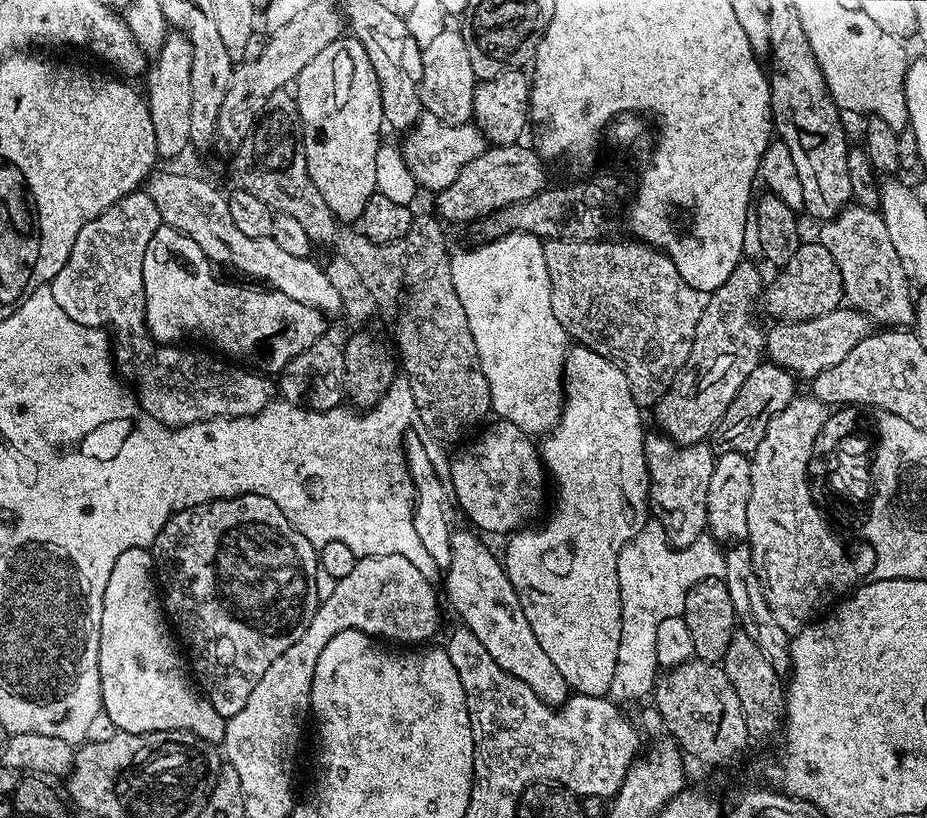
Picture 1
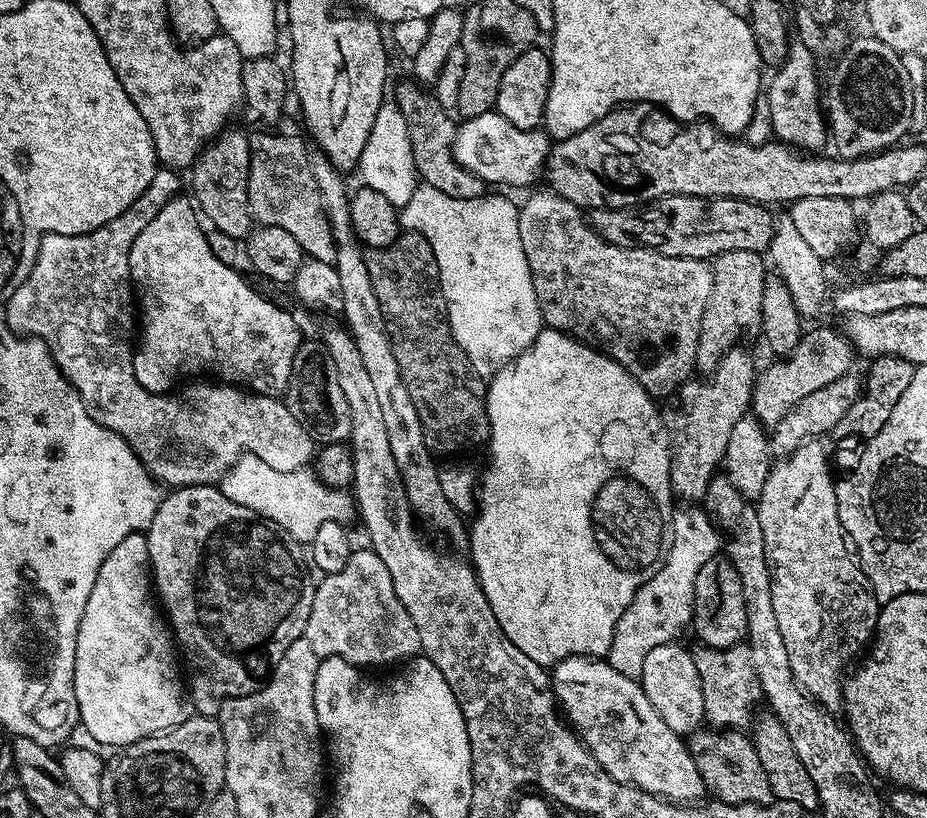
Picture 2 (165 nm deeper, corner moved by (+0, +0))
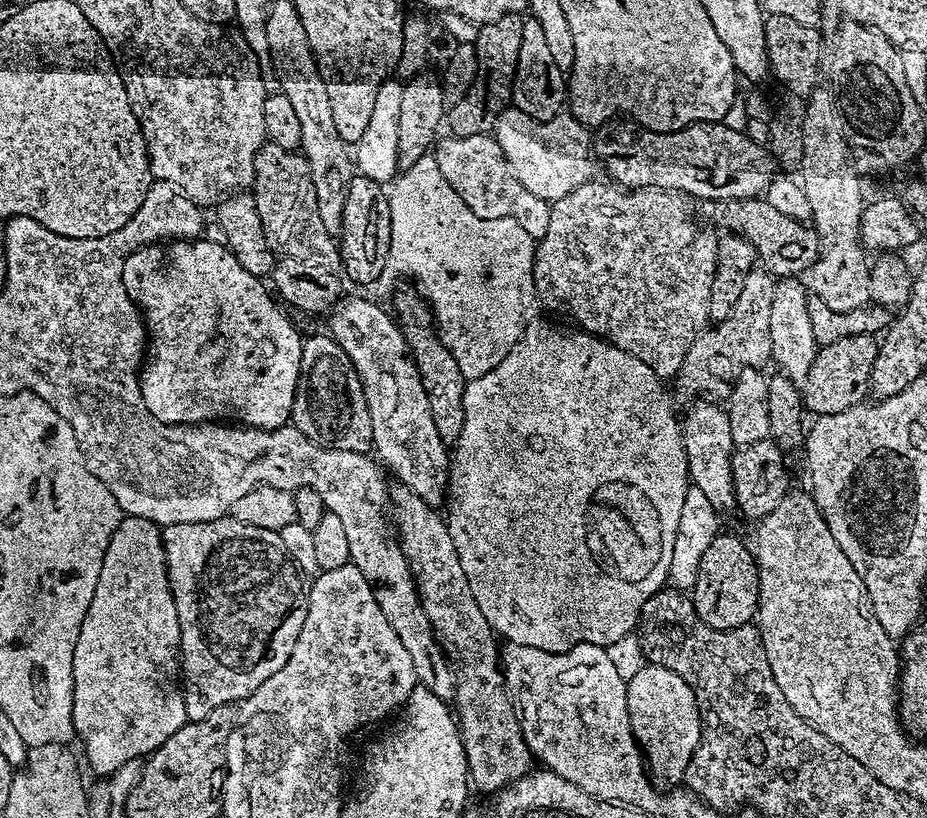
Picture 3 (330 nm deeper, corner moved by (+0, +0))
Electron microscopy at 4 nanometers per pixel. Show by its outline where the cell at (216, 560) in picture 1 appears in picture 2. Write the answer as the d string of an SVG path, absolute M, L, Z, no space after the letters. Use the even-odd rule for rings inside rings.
M189 484L169 492L172 493L169 496L167 493L161 499L154 518L148 523L146 535L148 537L148 562L154 588L158 593L159 603L166 613L171 631L174 633L175 643L182 649L183 655L184 652L188 655L189 662L208 679L209 686L220 695L220 698L248 696L251 692L258 692L271 676L272 669L280 661L282 654L290 650L290 642L294 642L294 638L298 638L298 634L306 630L306 622L310 618L310 606L314 606L317 581L312 580L313 573L310 571L310 560L306 555L305 545L296 541L286 530L282 530L282 526L262 518L254 510L238 502L230 502L230 498L226 498L226 494L222 494L219 487L210 484Z

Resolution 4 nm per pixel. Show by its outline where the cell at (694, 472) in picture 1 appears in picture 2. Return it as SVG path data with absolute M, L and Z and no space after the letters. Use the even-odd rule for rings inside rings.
M743 347L732 348L720 363L713 368L709 378L689 379L678 390L681 400L662 412L664 431L672 450L670 482L673 493L684 500L703 501L712 477L717 475L718 467L724 459L724 451L730 442L734 422L738 422L749 411L752 390L758 375L753 356ZM690 400L722 400L722 404L703 405Z

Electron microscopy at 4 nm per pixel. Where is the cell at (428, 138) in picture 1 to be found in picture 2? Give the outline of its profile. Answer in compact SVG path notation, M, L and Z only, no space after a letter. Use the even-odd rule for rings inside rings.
M490 111L469 116L456 129L452 153L467 172L472 172L485 185L509 184L512 188L527 189L536 179L541 179L550 155L550 137L543 130L527 132L514 122L506 122L502 114Z

